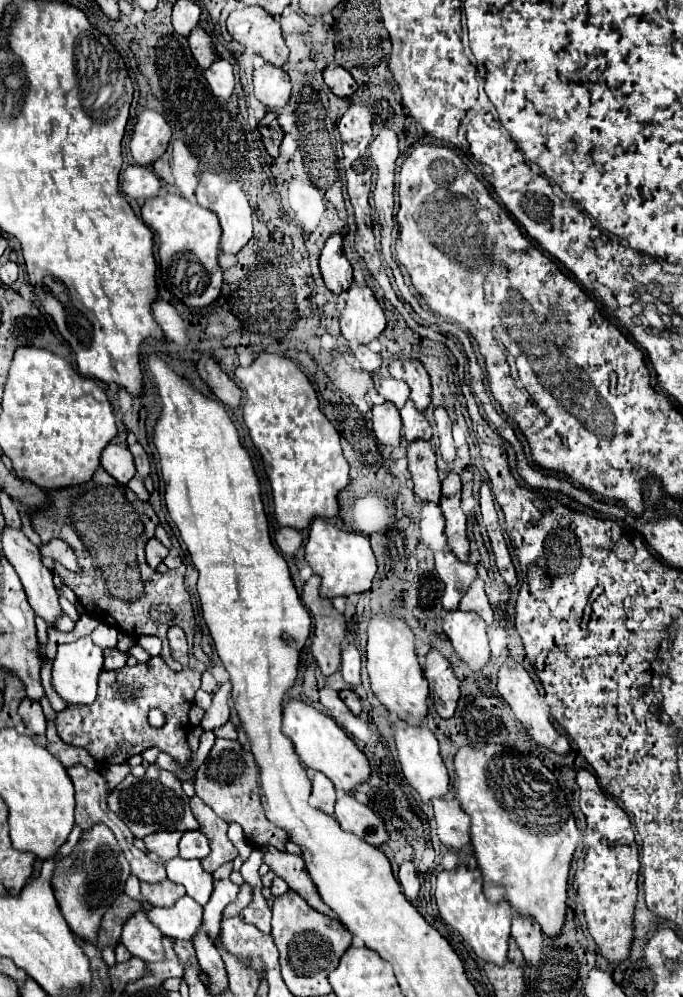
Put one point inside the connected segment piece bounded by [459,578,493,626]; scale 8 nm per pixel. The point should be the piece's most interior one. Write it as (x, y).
(475, 600)

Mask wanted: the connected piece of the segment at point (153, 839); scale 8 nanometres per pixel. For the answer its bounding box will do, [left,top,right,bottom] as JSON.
[143,832,183,862]

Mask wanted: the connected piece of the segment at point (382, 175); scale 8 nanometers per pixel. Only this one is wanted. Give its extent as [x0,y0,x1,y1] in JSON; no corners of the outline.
[369,128,429,322]

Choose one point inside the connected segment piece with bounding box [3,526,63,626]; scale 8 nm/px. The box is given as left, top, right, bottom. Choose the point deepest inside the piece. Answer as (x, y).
(38, 582)

